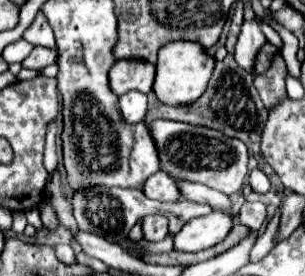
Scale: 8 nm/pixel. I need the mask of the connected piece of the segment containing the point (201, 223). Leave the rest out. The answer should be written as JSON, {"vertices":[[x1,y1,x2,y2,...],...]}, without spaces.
{"vertices":[[211,211,209,215,187,221,177,235,173,235,175,251,203,251,223,241,233,227,233,219,225,213]]}

